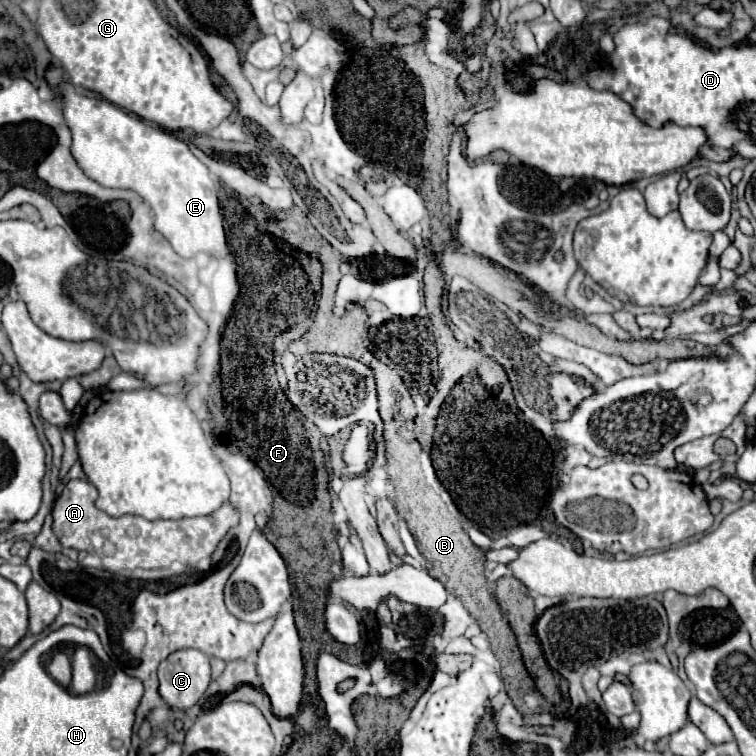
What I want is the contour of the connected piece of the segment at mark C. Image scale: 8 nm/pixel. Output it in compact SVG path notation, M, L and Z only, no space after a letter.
M197 649L175 651L159 665L159 695L171 709L193 707L209 683L209 657Z

